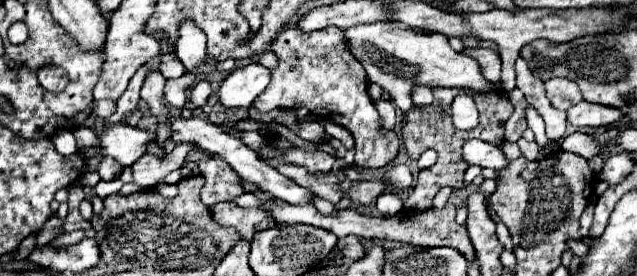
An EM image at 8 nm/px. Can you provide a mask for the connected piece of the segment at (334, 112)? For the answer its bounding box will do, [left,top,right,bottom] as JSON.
[253,27,399,167]

